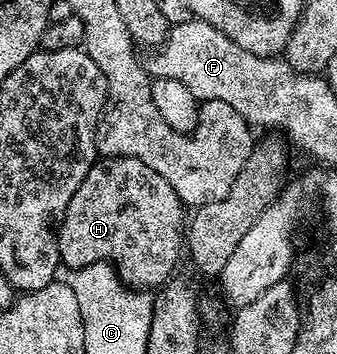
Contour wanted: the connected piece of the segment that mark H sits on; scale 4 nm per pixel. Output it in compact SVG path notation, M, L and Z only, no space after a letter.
M117 155L114 157L103 157L96 161L89 169L89 173L85 173L85 181L81 181L81 185L77 185L77 193L73 193L73 197L69 201L69 205L65 209L65 217L59 225L59 257L64 264L67 263L74 269L86 268L88 263L96 261L107 261L111 259L124 259L127 263L139 263L132 269L131 275L135 279L140 279L143 283L151 283L158 275L163 275L167 271L167 267L171 267L179 259L179 250L183 251L185 247L185 217L183 221L184 206L181 204L177 193L169 185L169 181L165 181L165 177L161 177L161 173L157 173L149 165L142 160L135 158L134 155Z

